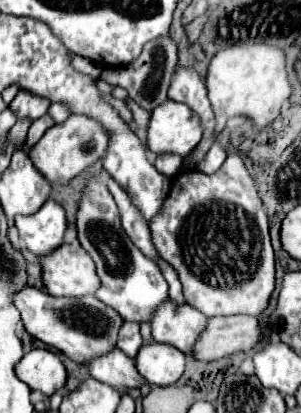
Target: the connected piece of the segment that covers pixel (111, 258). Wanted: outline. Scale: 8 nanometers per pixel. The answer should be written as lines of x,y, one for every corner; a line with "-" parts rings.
90,177
86,181
76,211
76,227
78,227
78,241
92,257
96,273
102,281
96,297
106,305
110,305
112,309
116,309
124,317
124,321
136,321
136,323
150,321
156,305
160,305
162,299
168,297
168,285
158,265
146,255
142,255
142,251
132,243
132,239
122,227
114,197
106,189
106,185
102,185
96,177

